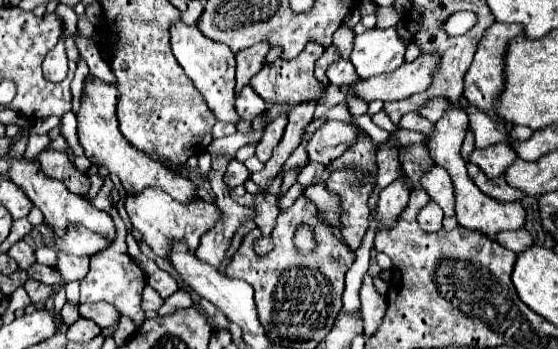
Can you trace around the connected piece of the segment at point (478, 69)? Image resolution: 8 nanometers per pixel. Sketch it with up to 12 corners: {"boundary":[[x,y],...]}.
{"boundary":[[494,23],[464,75],[464,97],[494,117],[504,53],[520,25]]}

